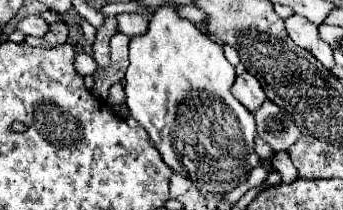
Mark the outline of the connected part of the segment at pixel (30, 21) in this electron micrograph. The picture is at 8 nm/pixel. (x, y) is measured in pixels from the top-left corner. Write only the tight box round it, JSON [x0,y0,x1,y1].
[17,16,49,36]

